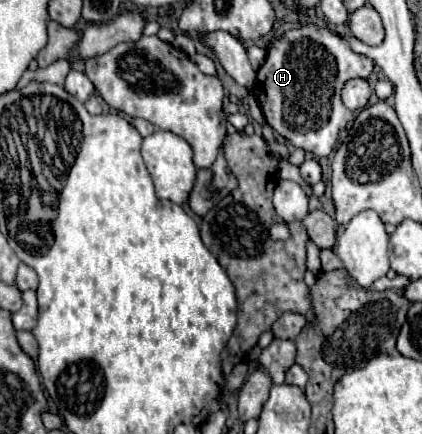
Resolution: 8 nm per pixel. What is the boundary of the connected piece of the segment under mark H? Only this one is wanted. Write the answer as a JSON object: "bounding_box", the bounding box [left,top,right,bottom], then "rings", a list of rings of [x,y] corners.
{"bounding_box":[253,25,373,157],"rings":[[[303,25],[297,29],[289,29],[285,35],[273,41],[273,45],[267,49],[267,59],[257,71],[253,93],[263,109],[265,121],[281,135],[285,137],[293,147],[301,147],[307,153],[315,157],[329,157],[335,149],[339,131],[353,119],[353,113],[343,105],[339,93],[345,81],[363,77],[367,79],[373,71],[373,61],[357,55],[349,49],[349,45],[335,35],[329,27],[317,27],[317,25]]]}

